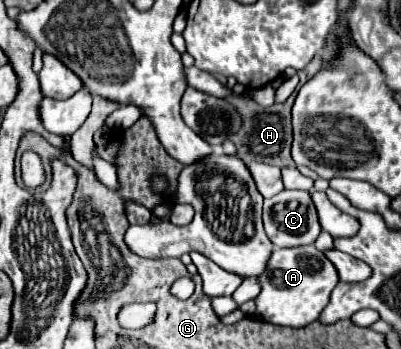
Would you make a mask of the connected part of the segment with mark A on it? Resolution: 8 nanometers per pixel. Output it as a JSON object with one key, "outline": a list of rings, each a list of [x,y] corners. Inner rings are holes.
{"outline":[[[297,246],[285,250],[275,248],[269,266],[261,276],[261,294],[257,296],[257,318],[281,326],[303,328],[319,318],[337,282],[337,268],[315,246]]]}

